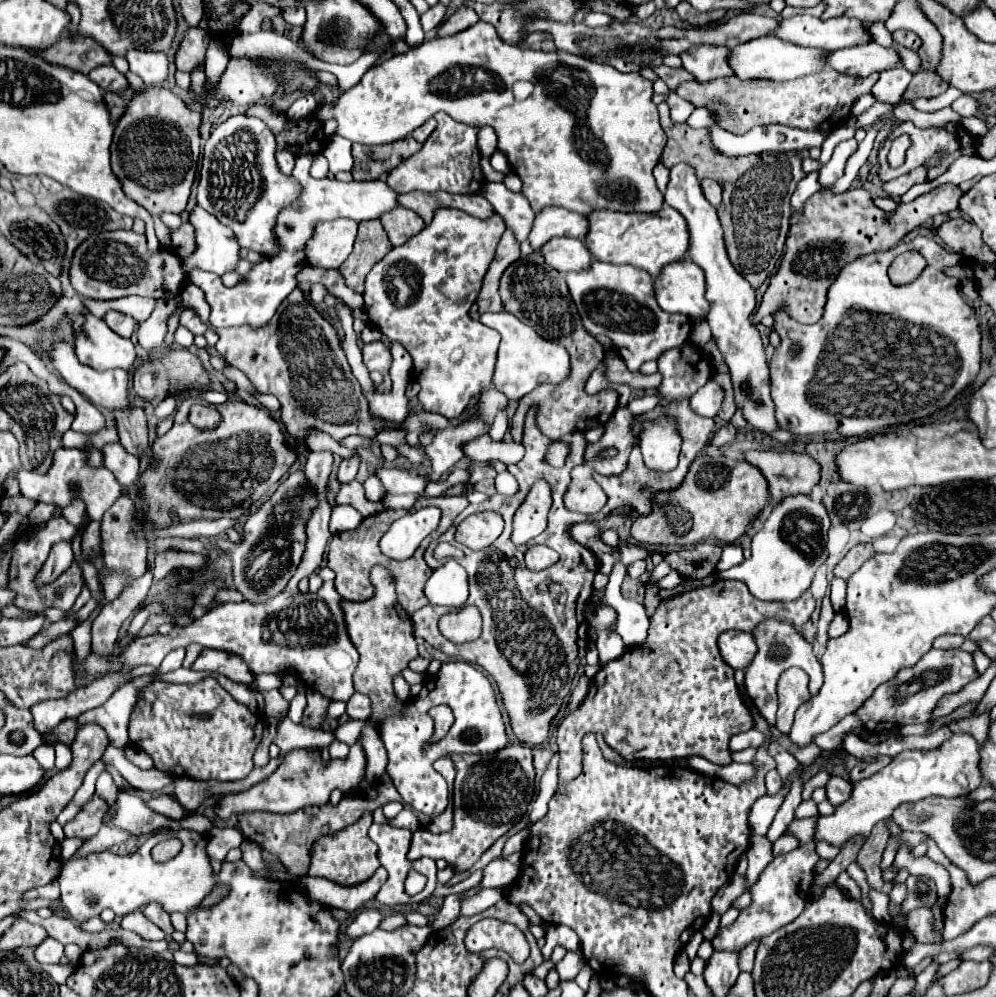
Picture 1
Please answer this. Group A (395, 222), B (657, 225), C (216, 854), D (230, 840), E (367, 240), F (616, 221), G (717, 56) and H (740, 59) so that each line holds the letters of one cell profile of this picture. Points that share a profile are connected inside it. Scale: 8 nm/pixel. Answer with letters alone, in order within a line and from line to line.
A
B F
C D
E
G
H

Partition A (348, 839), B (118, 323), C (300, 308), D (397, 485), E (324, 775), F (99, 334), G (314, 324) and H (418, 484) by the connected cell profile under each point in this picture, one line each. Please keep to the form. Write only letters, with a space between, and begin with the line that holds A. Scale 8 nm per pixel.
A
B
C G
D H
E
F

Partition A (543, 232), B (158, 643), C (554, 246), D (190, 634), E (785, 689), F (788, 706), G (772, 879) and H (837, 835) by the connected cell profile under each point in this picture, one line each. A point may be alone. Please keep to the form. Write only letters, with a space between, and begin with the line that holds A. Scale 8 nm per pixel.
A
B D
C
E F
G
H

